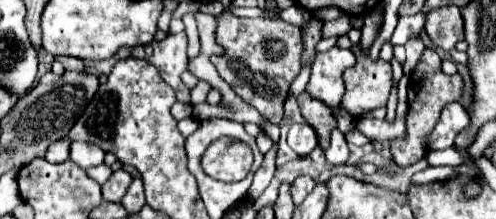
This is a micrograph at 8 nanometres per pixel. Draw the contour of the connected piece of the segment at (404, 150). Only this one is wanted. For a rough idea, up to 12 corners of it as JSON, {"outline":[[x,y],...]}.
{"outline":[[425,49],[409,77],[403,139],[389,147],[397,165],[427,155],[425,141],[443,105],[463,91],[457,73],[441,71]]}

